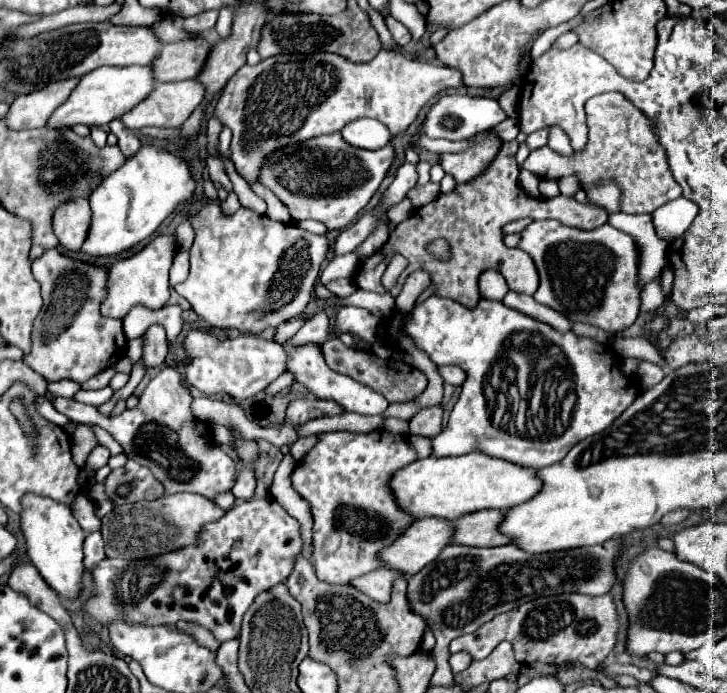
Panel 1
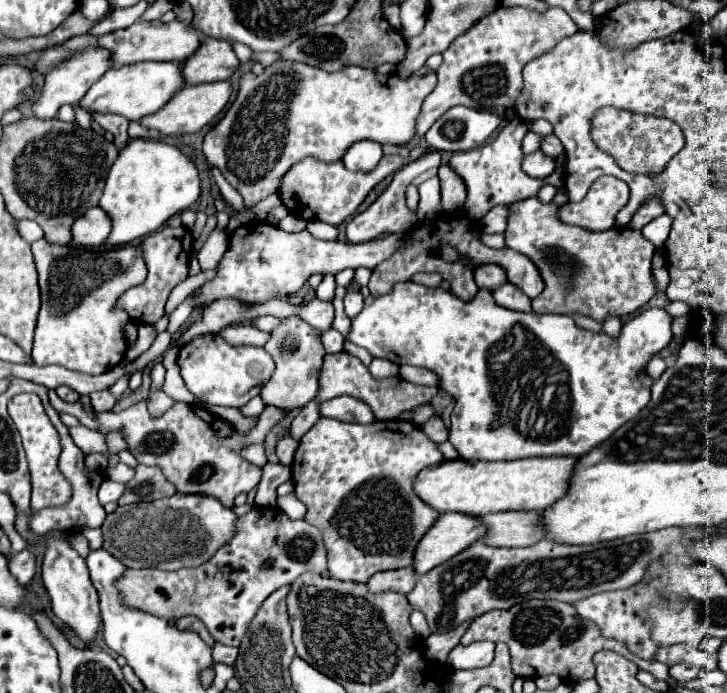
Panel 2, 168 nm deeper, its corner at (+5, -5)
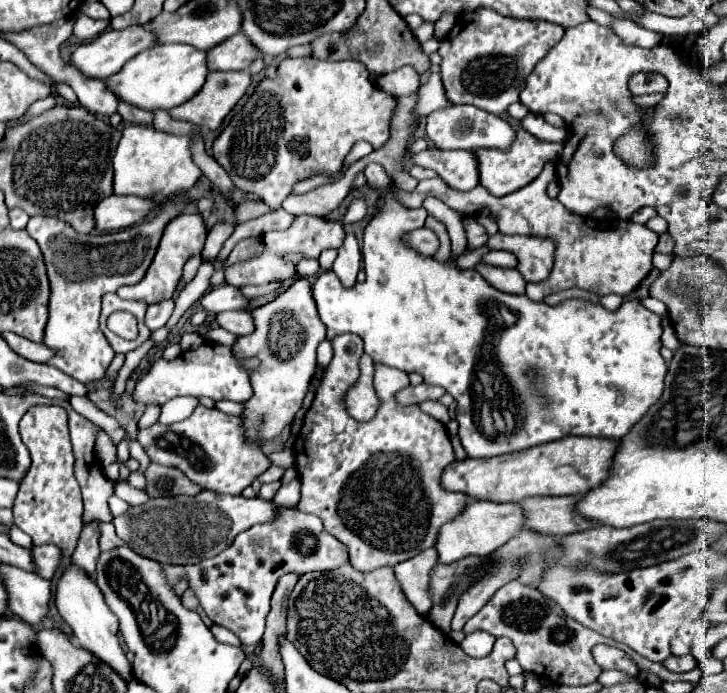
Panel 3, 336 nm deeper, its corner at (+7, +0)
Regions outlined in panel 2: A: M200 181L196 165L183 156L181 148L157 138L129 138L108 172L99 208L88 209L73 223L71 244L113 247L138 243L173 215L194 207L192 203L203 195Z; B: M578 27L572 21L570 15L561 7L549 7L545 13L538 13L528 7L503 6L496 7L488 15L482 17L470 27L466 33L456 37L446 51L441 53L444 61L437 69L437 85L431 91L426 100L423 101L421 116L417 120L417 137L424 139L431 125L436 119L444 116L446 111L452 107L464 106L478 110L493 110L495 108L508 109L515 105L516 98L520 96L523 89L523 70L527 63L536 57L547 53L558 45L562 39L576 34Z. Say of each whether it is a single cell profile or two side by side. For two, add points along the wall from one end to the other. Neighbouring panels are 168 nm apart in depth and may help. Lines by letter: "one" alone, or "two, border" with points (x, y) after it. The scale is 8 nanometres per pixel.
A: two, border (99, 208), (111, 220), (110, 232), (104, 241), (105, 244)
B: one

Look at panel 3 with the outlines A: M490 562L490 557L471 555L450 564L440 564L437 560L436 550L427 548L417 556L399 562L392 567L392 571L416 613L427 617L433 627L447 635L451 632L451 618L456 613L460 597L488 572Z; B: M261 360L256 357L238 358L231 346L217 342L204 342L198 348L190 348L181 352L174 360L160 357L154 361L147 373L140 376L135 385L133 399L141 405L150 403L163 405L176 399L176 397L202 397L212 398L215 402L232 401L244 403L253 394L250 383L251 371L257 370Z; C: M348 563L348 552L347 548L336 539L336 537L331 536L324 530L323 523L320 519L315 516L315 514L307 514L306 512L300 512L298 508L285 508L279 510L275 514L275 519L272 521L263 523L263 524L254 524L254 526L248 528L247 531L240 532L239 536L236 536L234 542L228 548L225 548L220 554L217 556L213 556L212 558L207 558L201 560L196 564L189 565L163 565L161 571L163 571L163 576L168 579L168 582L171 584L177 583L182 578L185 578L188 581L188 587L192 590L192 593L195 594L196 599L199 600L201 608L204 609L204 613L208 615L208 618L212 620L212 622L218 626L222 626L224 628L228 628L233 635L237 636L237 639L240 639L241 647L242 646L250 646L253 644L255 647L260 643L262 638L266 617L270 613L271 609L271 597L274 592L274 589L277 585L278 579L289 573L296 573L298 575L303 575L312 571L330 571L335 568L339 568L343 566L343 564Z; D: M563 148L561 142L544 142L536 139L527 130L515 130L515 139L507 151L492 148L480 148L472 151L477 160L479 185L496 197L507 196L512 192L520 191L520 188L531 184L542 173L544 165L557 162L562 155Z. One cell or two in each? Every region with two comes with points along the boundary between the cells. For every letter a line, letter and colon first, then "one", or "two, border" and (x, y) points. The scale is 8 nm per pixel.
A: two, border (439, 563), (428, 576), (427, 594), (431, 599), (431, 605), (427, 616)
B: one
C: one
D: one

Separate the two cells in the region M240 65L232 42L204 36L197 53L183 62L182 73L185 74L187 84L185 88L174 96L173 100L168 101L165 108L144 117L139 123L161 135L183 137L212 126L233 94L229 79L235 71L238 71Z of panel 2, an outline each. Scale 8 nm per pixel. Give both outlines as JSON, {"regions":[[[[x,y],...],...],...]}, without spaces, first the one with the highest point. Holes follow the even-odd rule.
{"regions":[[[[204,36],[197,53],[183,62],[182,73],[188,85],[229,80],[241,63],[232,42]]],[[[229,80],[213,81],[212,83],[201,83],[198,85],[186,85],[173,100],[166,103],[165,108],[152,113],[150,116],[139,120],[143,127],[150,128],[151,131],[157,131],[159,134],[171,136],[187,136],[196,134],[207,126],[210,127],[216,123],[217,116],[222,114],[228,100],[233,94],[232,83]]]]}

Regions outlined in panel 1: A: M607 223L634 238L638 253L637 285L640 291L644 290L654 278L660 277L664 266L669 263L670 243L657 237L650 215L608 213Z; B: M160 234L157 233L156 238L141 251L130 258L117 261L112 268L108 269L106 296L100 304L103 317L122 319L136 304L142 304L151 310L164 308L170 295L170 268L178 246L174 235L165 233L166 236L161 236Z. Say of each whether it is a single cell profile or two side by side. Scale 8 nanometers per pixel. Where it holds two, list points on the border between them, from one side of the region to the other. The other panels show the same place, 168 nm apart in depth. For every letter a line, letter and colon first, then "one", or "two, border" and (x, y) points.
A: one
B: one

